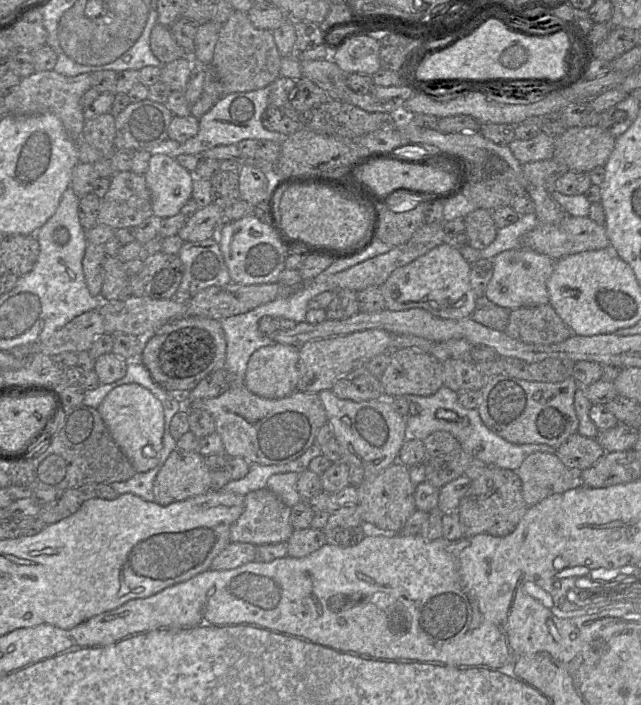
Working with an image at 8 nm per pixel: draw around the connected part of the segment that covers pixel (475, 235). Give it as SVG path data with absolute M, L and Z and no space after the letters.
M475 208L465 218L465 231L469 238L468 245L482 250L494 241L498 228L496 227L492 212L483 208Z

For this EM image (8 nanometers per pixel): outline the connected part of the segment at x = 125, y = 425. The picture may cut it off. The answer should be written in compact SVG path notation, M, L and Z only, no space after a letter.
M136 383L115 387L97 409L114 442L136 472L147 472L159 463L163 448L164 410L162 403L148 389Z

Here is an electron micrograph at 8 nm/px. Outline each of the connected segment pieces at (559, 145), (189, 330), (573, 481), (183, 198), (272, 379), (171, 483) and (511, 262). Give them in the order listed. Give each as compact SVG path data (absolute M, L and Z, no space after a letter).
M571 127L554 138L554 157L567 166L571 172L590 172L598 166L605 166L616 143L616 138L601 127Z
M181 317L158 328L143 344L144 366L155 382L168 390L192 391L207 375L225 368L226 339L219 320Z
M534 452L515 471L522 482L523 498L528 506L533 506L545 498L566 492L578 485L578 472L566 467L555 453Z
M158 150L152 153L144 178L151 192L153 215L161 219L179 214L186 202L192 198L195 176L182 167L175 155L168 150Z
M274 343L261 347L249 358L244 385L253 394L280 399L296 391L299 347Z
M174 449L157 474L154 502L169 505L211 490L210 470L197 452Z
M517 247L503 251L491 261L493 275L484 293L491 302L510 310L549 303L547 280L553 272L556 260L526 247Z

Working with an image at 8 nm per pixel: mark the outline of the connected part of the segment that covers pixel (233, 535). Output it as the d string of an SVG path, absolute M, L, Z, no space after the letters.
M268 490L245 495L244 510L230 529L230 541L255 546L287 542L294 528L290 523L291 508Z

